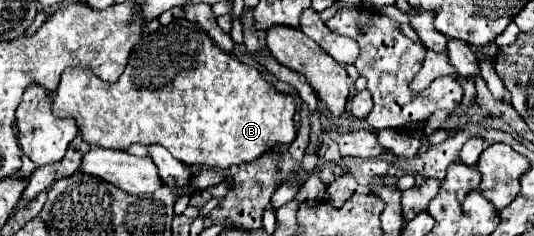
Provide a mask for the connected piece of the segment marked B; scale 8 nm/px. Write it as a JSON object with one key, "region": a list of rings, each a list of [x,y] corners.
{"region":[[[187,20],[171,22],[169,26],[161,26],[157,32],[143,36],[133,48],[125,72],[113,84],[97,80],[89,70],[67,68],[53,98],[53,116],[73,118],[81,138],[91,146],[127,150],[131,144],[159,144],[187,166],[221,170],[249,164],[275,146],[291,144],[295,140],[293,114],[293,96],[279,94],[253,66],[227,56],[201,28]]]}

